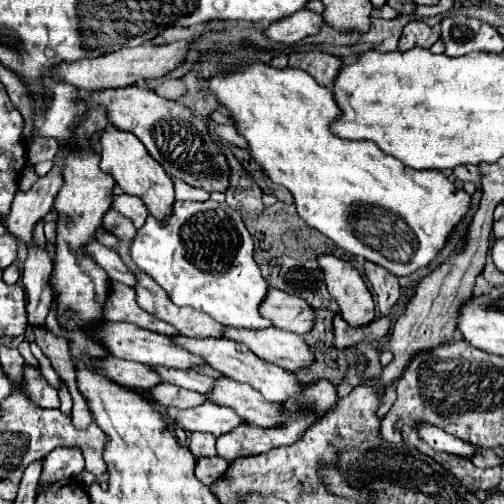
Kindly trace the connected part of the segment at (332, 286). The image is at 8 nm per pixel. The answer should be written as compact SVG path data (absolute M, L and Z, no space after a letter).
M332 254L318 256L318 264L330 296L340 306L340 316L352 326L370 324L376 316L374 300L358 270Z

